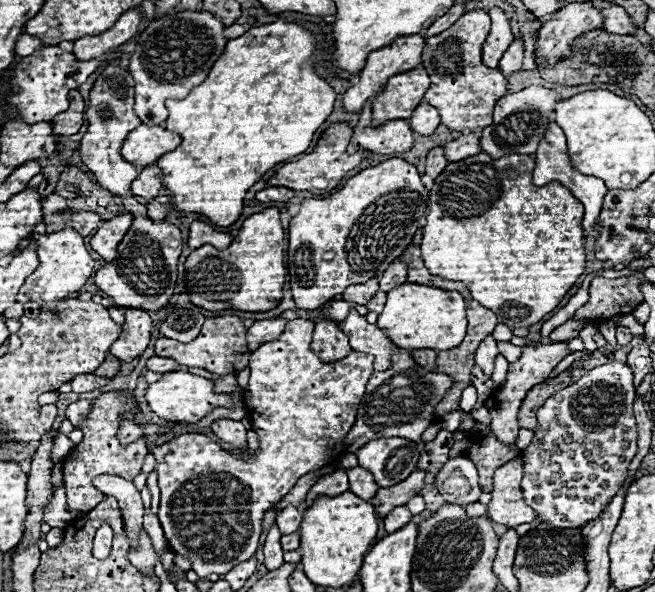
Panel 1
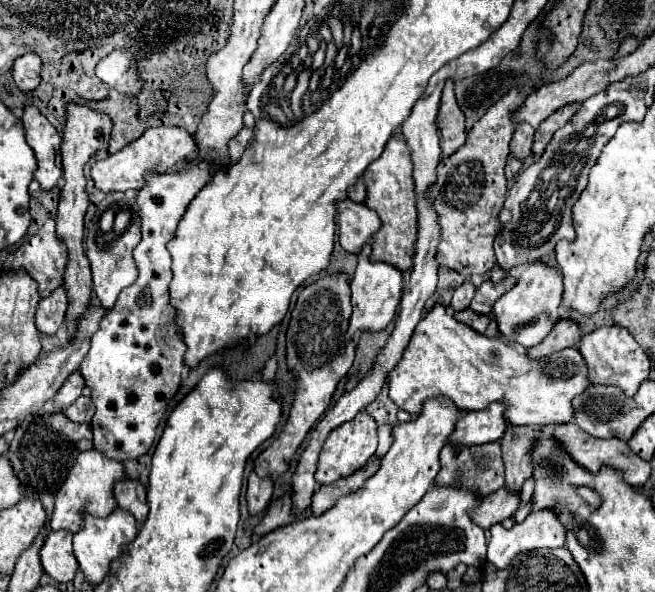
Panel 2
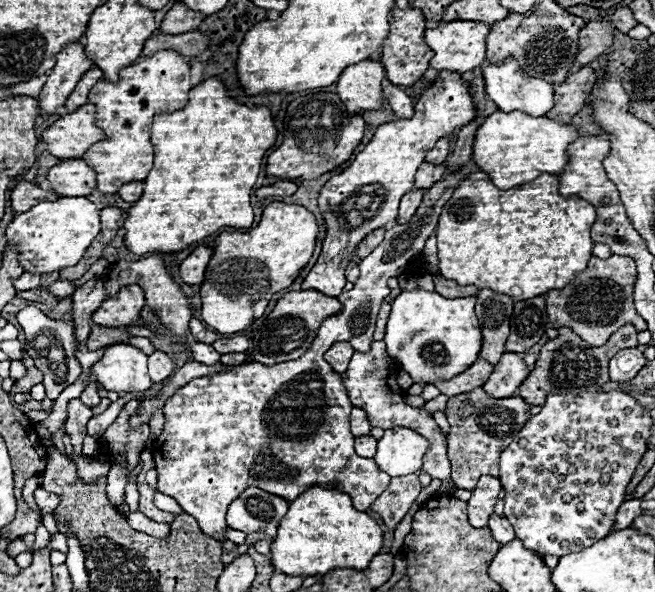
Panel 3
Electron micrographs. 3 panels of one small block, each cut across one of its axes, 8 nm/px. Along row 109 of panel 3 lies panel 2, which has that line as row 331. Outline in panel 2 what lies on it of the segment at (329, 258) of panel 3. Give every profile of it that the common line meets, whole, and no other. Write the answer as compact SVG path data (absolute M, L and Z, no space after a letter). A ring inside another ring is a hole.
M436 304L416 326L410 344L404 350L400 364L390 372L390 398L400 408L412 416L422 412L426 400L446 396L462 412L474 412L488 408L492 402L502 402L506 406L504 418L508 424L528 424L528 426L546 426L562 424L572 418L572 398L578 392L584 392L588 386L586 380L586 362L582 360L576 348L562 350L552 358L530 358L526 352L516 350L506 344L502 338L486 338L474 332L470 326L454 320L442 304Z

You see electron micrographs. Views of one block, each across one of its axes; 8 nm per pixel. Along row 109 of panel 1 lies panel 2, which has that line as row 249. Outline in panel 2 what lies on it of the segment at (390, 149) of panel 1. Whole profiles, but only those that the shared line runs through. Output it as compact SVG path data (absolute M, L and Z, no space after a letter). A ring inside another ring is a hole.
M370 244L364 246L364 250L358 256L358 266L356 266L356 274L350 282L352 288L352 316L350 316L350 326L348 326L348 334L350 338L356 338L360 334L368 334L368 332L378 332L384 330L390 320L394 318L398 304L400 304L400 286L404 276L392 268L390 264L374 264L370 262Z

